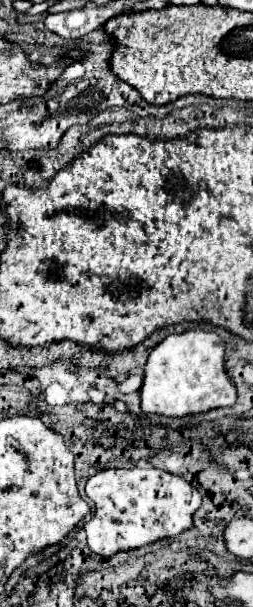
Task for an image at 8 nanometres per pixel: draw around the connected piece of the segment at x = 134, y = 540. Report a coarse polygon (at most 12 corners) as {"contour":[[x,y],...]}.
{"contour":[[158,468],[100,470],[84,524],[102,558],[192,528],[202,494]]}

